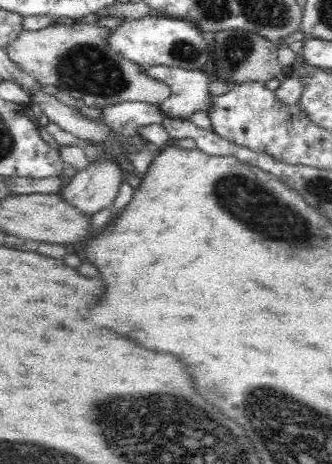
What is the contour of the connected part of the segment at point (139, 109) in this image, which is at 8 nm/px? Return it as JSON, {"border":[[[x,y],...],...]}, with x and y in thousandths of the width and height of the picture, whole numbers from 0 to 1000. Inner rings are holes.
{"border":[[[367,220],[301,231],[298,248],[280,259],[289,261],[289,265],[319,269],[319,274],[337,282],[337,297],[316,297],[313,306],[298,310],[298,325],[307,332],[298,334],[295,347],[283,351],[337,347],[340,353],[358,358],[364,347],[349,345],[377,338],[377,343],[389,345],[389,356],[401,362],[404,377],[428,379],[437,366],[443,366],[443,360],[449,360],[449,351],[473,338],[479,317],[461,313],[455,304],[443,304],[443,300],[419,287],[419,278],[425,278],[425,274],[443,274],[443,269],[455,269],[455,265],[482,267],[491,254],[497,252],[473,226],[434,220]]]}

